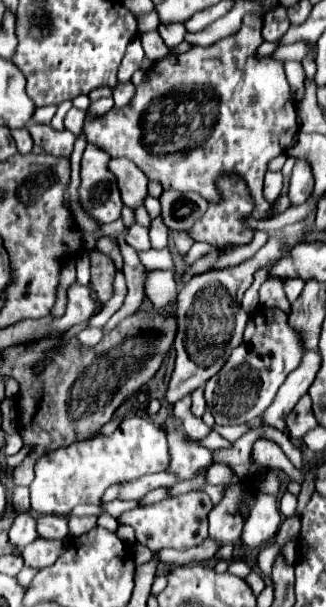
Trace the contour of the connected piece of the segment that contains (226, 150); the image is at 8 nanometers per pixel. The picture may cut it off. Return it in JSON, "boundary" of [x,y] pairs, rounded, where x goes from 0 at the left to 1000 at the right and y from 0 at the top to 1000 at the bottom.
{"boundary":[[[752,28],[733,54],[666,68],[647,77],[592,77],[561,91],[518,91],[482,100],[457,117],[445,133],[420,143],[420,157],[377,180],[340,180],[310,196],[261,199],[255,219],[267,232],[304,232],[340,259],[390,259],[457,295],[475,295],[500,311],[537,315],[598,315],[641,334],[672,334],[678,318],[666,298],[684,288],[733,288],[776,328],[770,354],[813,361],[831,334],[807,331],[807,288],[831,262],[874,255],[911,226],[911,180],[899,173],[899,157],[868,120],[868,104],[831,94],[788,97],[776,87],[807,71],[801,61],[807,35],[794,28]]]}

